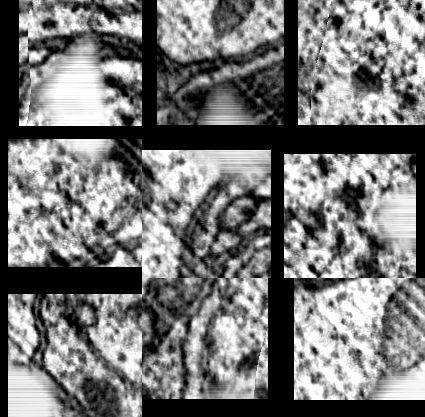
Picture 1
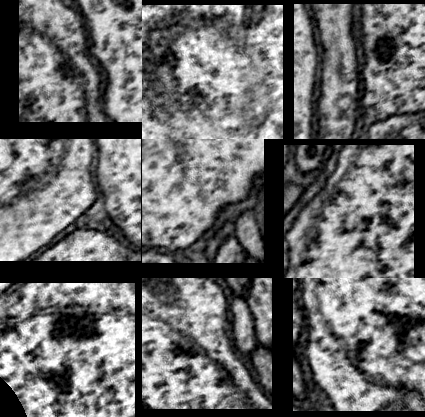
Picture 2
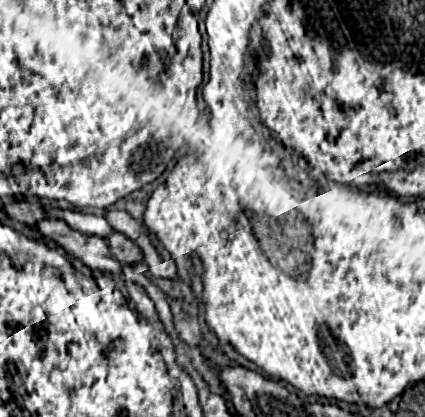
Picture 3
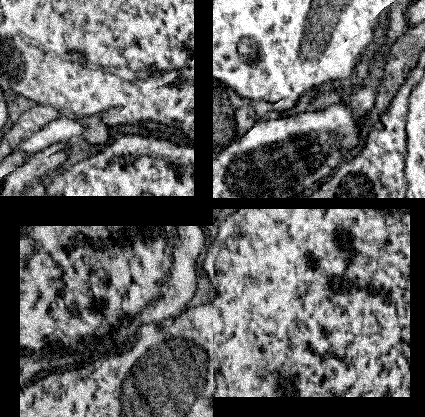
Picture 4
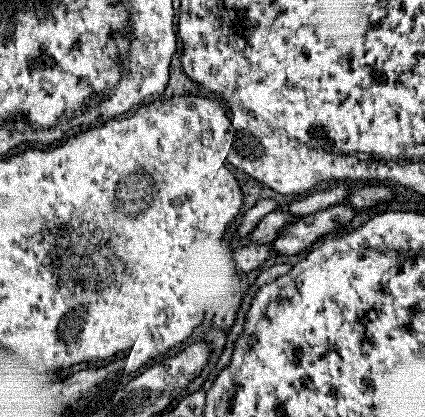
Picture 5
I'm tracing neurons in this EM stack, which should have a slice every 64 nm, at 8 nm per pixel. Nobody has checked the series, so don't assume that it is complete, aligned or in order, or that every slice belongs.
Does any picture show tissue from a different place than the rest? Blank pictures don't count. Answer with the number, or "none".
none

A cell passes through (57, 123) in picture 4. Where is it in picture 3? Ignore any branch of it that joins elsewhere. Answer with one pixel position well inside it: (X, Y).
(90, 225)

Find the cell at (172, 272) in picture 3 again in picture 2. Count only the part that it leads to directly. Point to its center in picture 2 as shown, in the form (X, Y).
(247, 233)

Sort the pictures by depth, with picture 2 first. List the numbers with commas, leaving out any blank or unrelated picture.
2, 5, 3, 1, 4

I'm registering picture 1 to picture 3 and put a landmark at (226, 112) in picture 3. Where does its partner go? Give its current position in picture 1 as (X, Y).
(15, 359)

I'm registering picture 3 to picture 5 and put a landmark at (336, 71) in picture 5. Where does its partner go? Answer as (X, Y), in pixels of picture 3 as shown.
(46, 85)

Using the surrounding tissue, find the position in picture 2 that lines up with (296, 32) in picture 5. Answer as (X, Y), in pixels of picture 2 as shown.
(87, 392)

